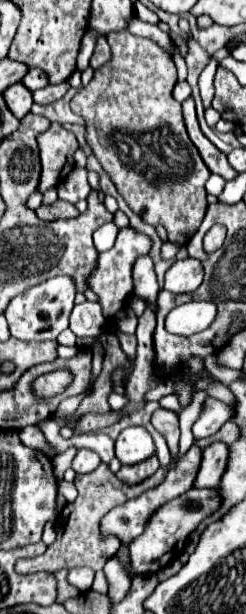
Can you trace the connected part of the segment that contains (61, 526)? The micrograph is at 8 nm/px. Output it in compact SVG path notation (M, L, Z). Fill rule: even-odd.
M100 464L94 472L90 474L78 474L74 478L74 484L78 488L78 498L70 504L64 506L64 510L58 516L56 522L56 532L58 538L52 546L46 548L46 552L42 556L34 556L34 558L22 558L16 562L16 572L18 574L34 574L34 572L56 572L60 568L76 568L76 566L88 566L92 570L102 570L106 560L110 560L110 556L114 556L120 548L120 540L116 536L106 536L100 530L100 520L106 512L110 512L110 508L124 504L130 498L140 496L142 492L158 486L166 476L164 468L158 468L154 472L154 476L148 476L146 480L142 480L142 484L122 484L122 480L118 480L106 464Z

